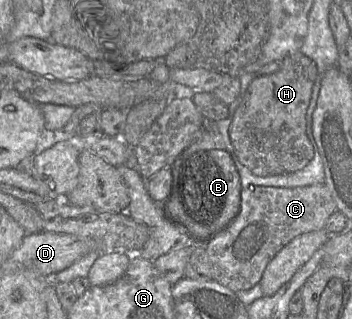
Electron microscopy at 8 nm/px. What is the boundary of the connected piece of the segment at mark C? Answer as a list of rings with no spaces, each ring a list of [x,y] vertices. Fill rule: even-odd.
[[[325,183],[298,188],[242,188],[237,216],[205,243],[213,280],[235,293],[252,288],[283,247],[303,233],[323,229],[335,211],[336,203]]]

